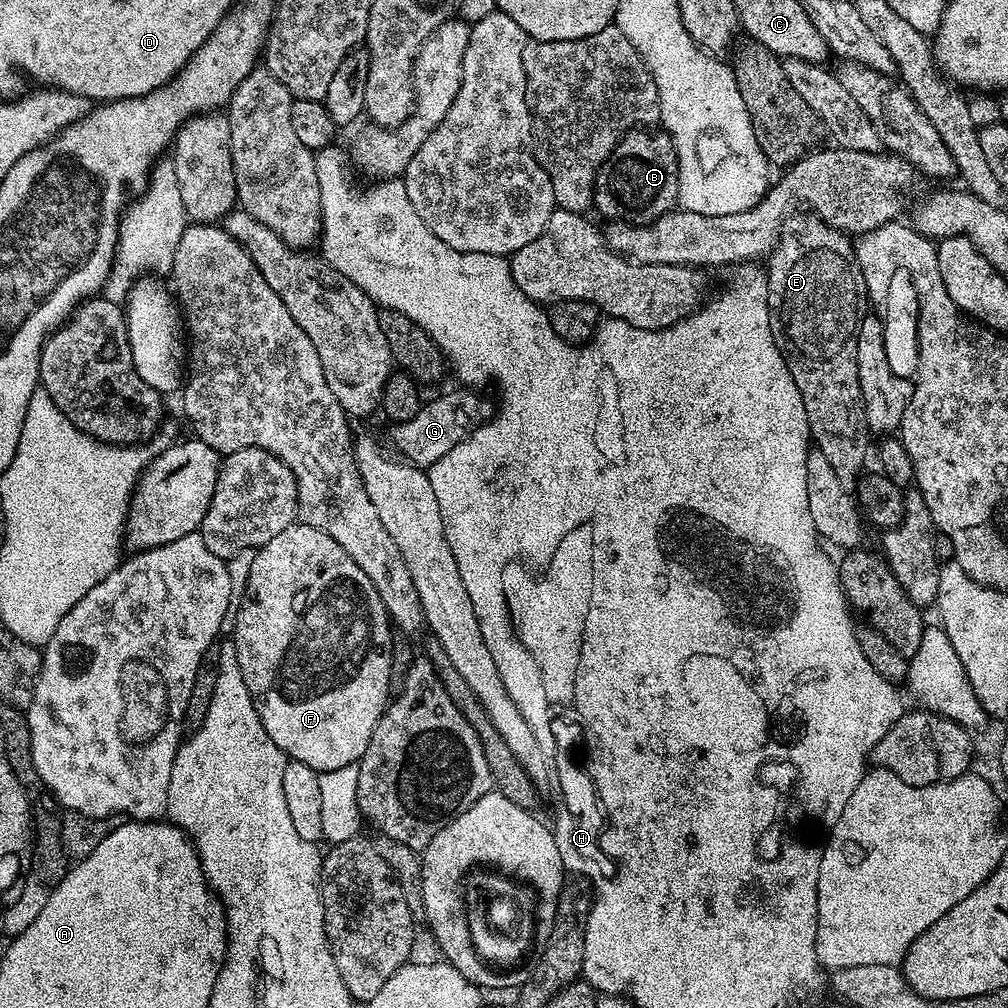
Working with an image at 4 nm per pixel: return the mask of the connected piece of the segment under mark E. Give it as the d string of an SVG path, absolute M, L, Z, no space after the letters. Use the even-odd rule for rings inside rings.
M800 215L788 217L784 229L780 231L780 241L766 260L772 333L774 342L794 378L794 386L798 386L798 394L802 394L810 440L815 451L826 454L826 462L834 466L834 474L838 474L842 486L852 490L855 489L855 484L857 487L865 471L864 459L868 456L868 436L870 437L856 361L856 328L860 325L862 315L860 270L856 267L853 241L845 233L837 232L835 228L824 223L819 215Z

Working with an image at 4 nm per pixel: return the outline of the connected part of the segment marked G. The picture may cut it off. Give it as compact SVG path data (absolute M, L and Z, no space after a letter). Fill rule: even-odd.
M456 386L453 392L444 392L437 400L421 403L420 409L410 421L393 423L388 429L392 439L391 447L407 463L416 468L429 469L442 454L450 454L458 442L462 442L474 430L482 427L494 415L494 404L483 396L483 391L468 386ZM472 391L472 392L471 392ZM396 448L397 449L396 449ZM400 452L401 453L400 453Z

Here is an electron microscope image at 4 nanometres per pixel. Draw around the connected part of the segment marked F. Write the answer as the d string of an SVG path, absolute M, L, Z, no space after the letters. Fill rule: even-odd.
M294 522L289 528L282 530L282 534L274 534L274 538L270 538L270 542L266 542L261 548L255 549L253 556L256 557L253 558L252 564L249 563L247 565L248 581L246 582L244 597L238 601L238 607L234 612L234 620L236 616L236 640L234 640L234 647L238 650L238 666L242 670L242 682L246 682L246 690L250 690L250 698L254 702L254 710L258 710L258 718L262 718L262 726L266 726L266 734L270 734L270 738L274 738L274 746L278 746L289 760L302 762L319 773L338 770L341 766L359 764L360 759L366 754L366 746L370 746L370 738L378 726L380 717L384 715L384 710L390 703L387 683L389 681L394 628L388 619L388 612L384 608L382 598L378 598L378 590L374 590L374 582L370 582L370 578L366 578L364 571L358 567L358 562L354 562L354 558L350 558L350 554L346 554L346 550L342 550L342 546L338 546L338 542L334 542L334 538L330 538L330 534L322 534L322 530L299 522Z

